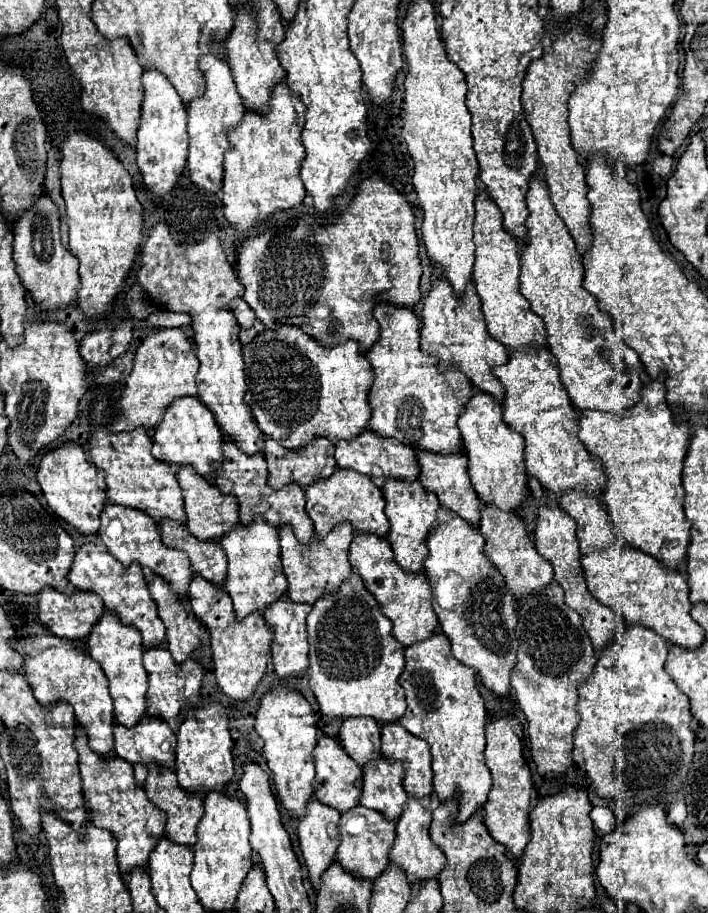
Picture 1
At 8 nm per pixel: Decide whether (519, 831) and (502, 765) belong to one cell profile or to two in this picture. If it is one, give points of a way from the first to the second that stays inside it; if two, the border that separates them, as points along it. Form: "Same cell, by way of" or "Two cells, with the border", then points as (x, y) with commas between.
Same cell, by way of (518, 826)

